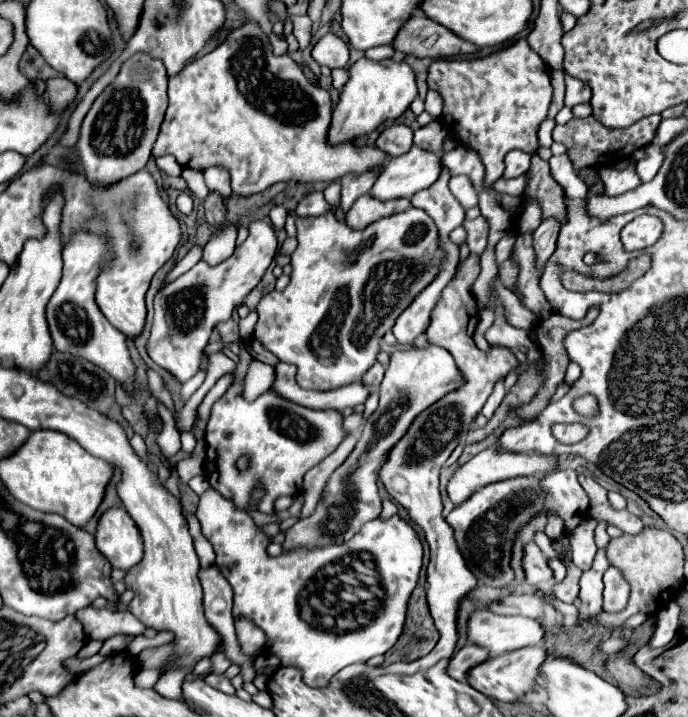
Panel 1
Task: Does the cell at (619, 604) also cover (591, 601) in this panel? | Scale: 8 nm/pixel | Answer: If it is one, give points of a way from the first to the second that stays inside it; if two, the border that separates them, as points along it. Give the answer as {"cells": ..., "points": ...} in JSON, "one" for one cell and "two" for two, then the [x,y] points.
{"cells":"two","points":[[602,612],[604,591],[603,575],[604,572],[611,565]]}

